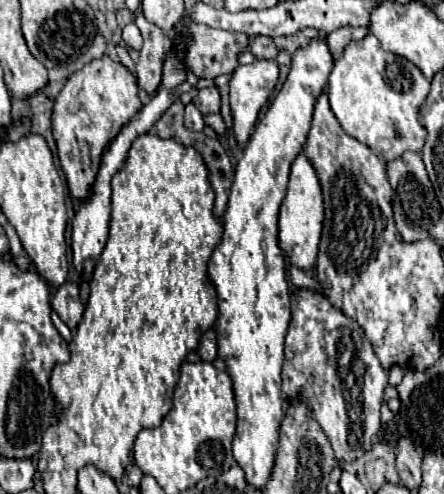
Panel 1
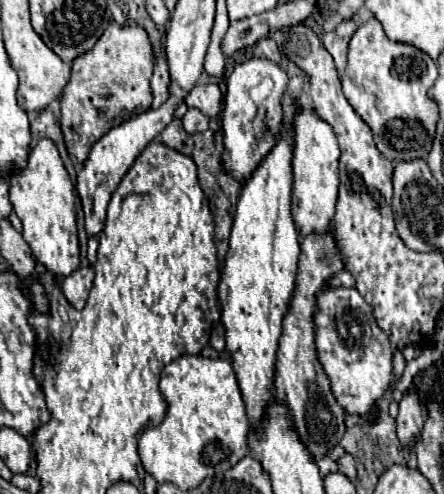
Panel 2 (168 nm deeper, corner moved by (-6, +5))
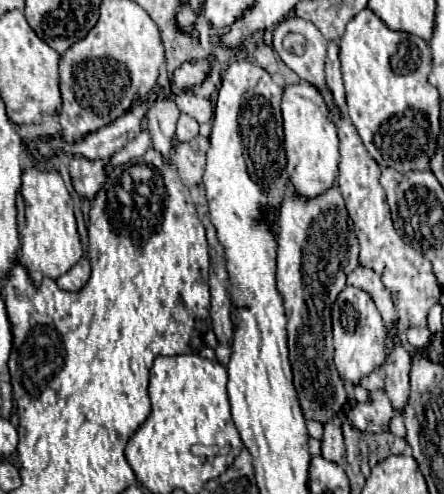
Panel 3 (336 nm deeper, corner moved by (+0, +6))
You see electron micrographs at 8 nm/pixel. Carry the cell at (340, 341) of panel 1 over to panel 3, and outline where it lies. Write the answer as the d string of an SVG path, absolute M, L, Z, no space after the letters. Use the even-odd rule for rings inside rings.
M348 285L334 303L332 313L332 327L334 327L334 365L344 381L358 383L362 377L372 373L382 365L386 359L386 327L382 323L382 317L372 301L372 297Z

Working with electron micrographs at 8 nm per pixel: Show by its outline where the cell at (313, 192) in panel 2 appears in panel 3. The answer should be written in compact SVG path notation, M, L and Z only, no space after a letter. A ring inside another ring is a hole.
M306 81L286 85L282 95L282 117L284 117L284 145L288 155L286 169L290 173L290 181L296 193L302 193L302 197L316 197L318 193L324 193L330 185L336 183L340 163L336 125L330 119L326 101L322 93Z

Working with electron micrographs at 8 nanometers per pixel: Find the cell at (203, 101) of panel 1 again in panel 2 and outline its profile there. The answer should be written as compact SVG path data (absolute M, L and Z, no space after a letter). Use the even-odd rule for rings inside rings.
M196 84L188 98L186 104L190 108L198 108L200 112L204 112L208 118L218 118L220 110L222 110L222 92L218 88L218 84Z

